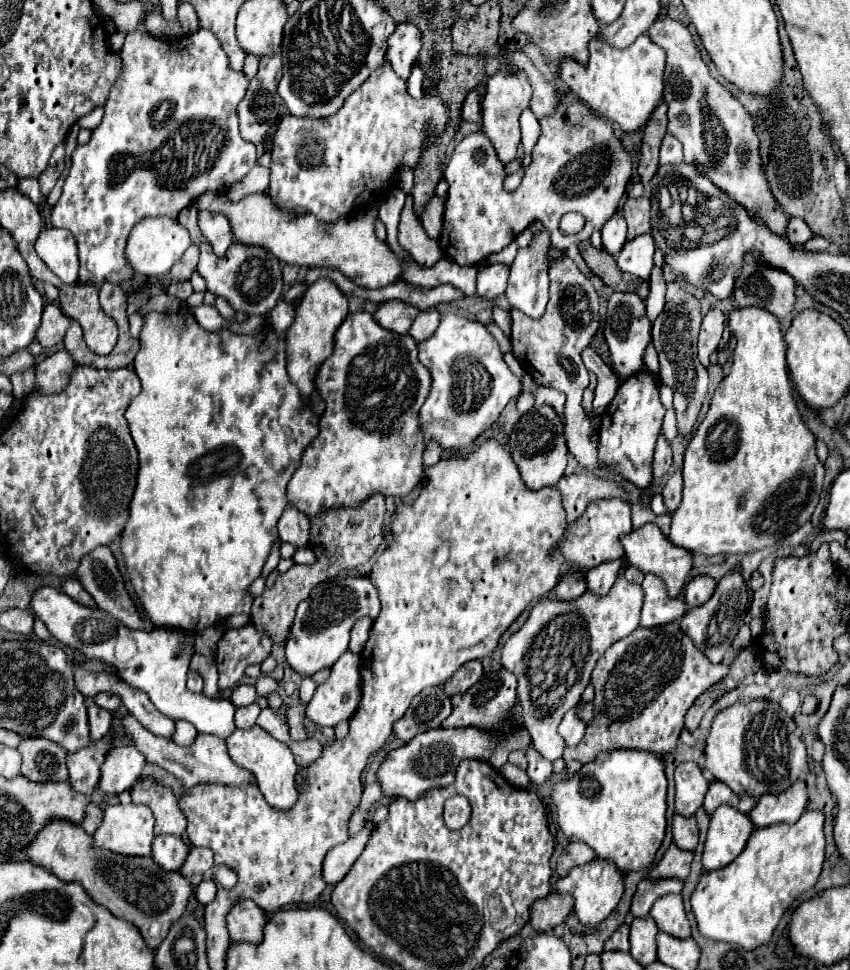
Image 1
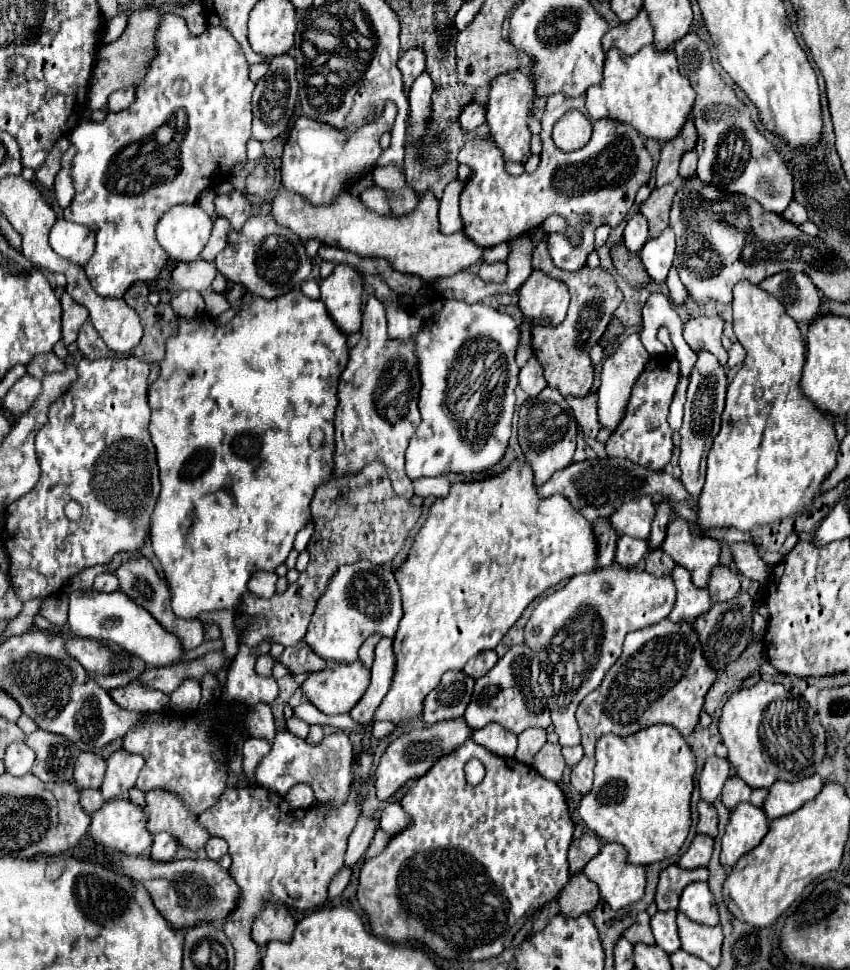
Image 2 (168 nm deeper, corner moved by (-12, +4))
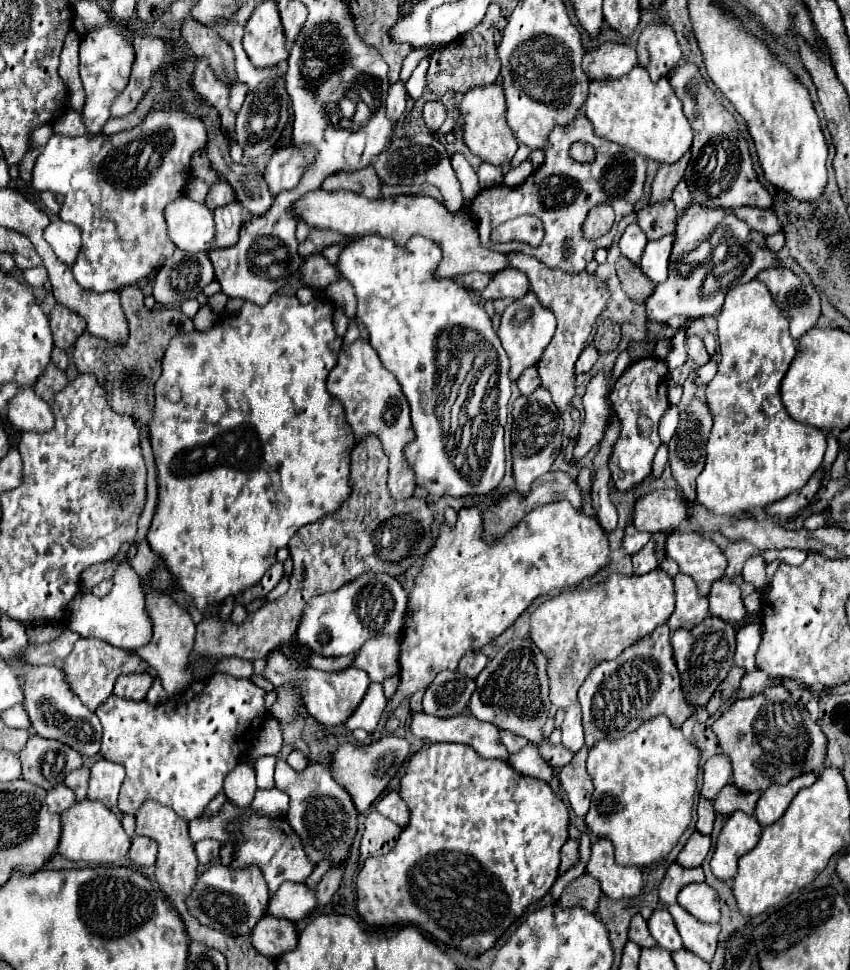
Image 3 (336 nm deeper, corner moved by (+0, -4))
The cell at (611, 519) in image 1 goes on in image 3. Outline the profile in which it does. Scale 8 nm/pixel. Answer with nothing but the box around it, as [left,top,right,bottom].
[634,488,688,534]

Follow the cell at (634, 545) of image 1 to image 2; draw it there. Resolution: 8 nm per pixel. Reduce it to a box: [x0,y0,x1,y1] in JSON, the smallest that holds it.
[660,518,720,588]

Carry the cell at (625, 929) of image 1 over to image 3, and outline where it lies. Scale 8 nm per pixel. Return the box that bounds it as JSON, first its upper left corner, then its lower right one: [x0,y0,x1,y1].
[628,914,656,948]

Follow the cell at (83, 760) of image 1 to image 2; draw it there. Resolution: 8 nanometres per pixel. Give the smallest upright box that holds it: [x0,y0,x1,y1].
[74,752,106,788]

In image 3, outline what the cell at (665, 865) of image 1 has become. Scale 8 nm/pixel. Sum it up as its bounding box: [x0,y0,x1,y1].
[676,832,710,868]

